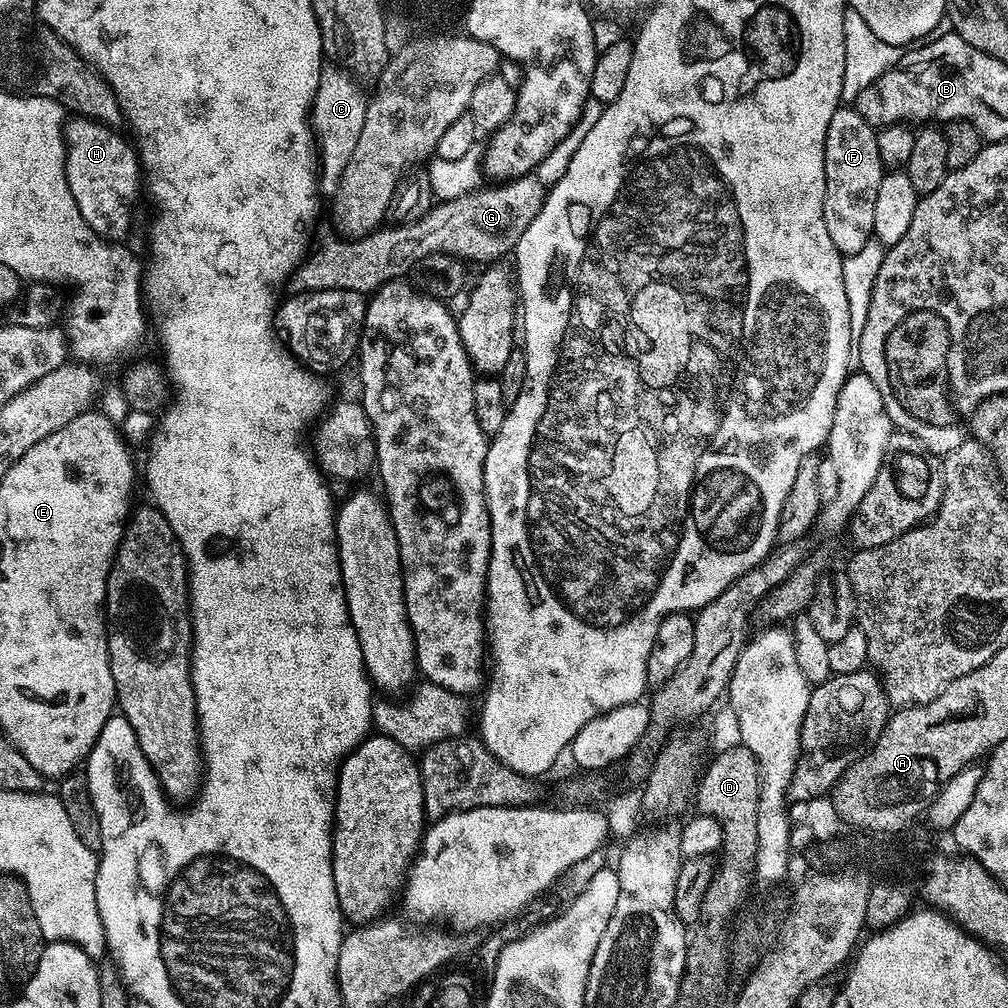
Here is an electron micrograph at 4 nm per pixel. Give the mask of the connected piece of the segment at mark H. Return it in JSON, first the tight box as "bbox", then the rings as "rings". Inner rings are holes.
{"bbox":[64,115,142,238],"rings":[[[73,115],[64,125],[64,169],[70,194],[74,194],[74,202],[78,202],[86,222],[96,232],[120,238],[128,228],[132,203],[142,192],[142,169],[129,137],[119,136],[112,128],[115,127],[91,116]]]}

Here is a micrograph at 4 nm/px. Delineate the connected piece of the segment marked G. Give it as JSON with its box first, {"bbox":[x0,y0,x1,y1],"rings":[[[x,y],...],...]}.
{"bbox":[290,172,547,295],"rings":[[[531,172],[514,180],[501,183],[496,188],[465,193],[462,198],[439,201],[428,213],[417,221],[404,225],[384,226],[370,235],[361,236],[356,240],[339,238],[326,241],[309,253],[304,263],[293,272],[290,286],[295,293],[312,291],[314,289],[348,289],[364,295],[371,294],[391,280],[407,275],[413,265],[430,254],[446,253],[456,259],[469,262],[492,264],[501,260],[506,254],[511,255],[534,218],[541,212],[547,198],[547,185],[537,173]]]}

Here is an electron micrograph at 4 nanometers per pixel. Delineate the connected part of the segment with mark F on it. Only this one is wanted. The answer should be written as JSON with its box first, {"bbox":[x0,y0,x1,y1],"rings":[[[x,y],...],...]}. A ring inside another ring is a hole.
{"bbox":[822,106,886,257],"rings":[[[841,106],[836,109],[834,118],[830,118],[830,126],[826,126],[826,146],[824,147],[824,165],[826,166],[826,194],[822,202],[822,218],[826,222],[826,231],[830,234],[830,242],[834,242],[834,246],[840,251],[841,256],[846,257],[850,254],[858,254],[858,250],[862,250],[862,246],[866,246],[866,242],[873,239],[874,230],[874,202],[877,201],[878,186],[881,185],[885,176],[886,169],[882,158],[878,158],[878,142],[876,141],[877,129],[866,122],[866,118],[862,118],[862,114],[858,114],[855,107]]]}

